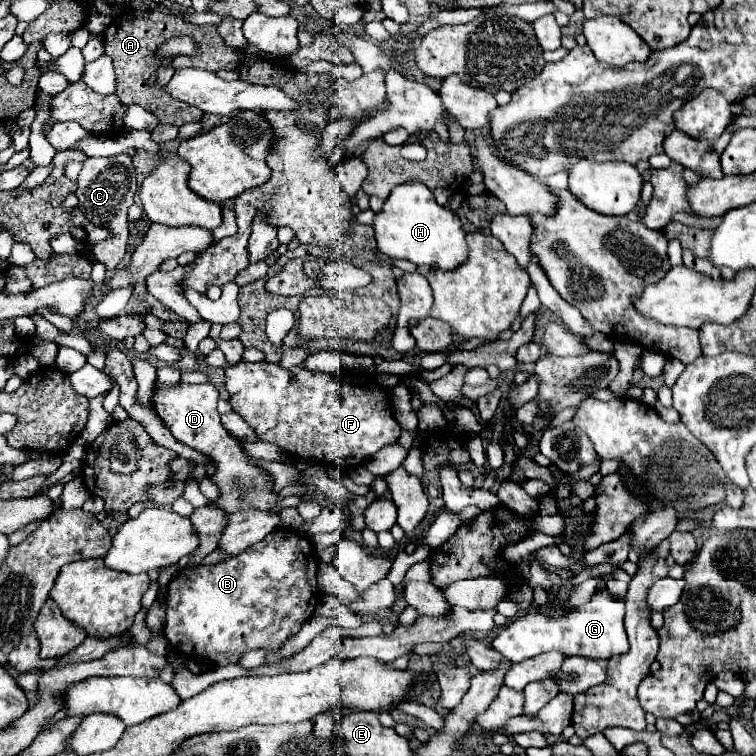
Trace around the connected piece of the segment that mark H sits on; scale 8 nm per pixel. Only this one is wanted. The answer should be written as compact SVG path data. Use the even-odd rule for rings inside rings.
M417 180L393 188L381 212L375 214L373 230L379 250L389 258L405 258L417 266L437 264L445 270L457 268L467 258L465 232L461 230L459 218L451 210L439 206L429 188Z

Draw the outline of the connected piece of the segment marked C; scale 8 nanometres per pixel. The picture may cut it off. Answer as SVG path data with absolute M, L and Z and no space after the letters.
M117 154L111 158L87 158L83 162L83 170L79 172L79 188L77 188L77 198L79 198L79 210L87 216L89 222L109 228L113 232L113 238L107 238L105 242L99 242L93 246L93 254L105 268L117 270L119 264L123 262L127 254L127 208L133 204L133 196L137 192L137 178L135 178L135 168L133 162L127 154Z

